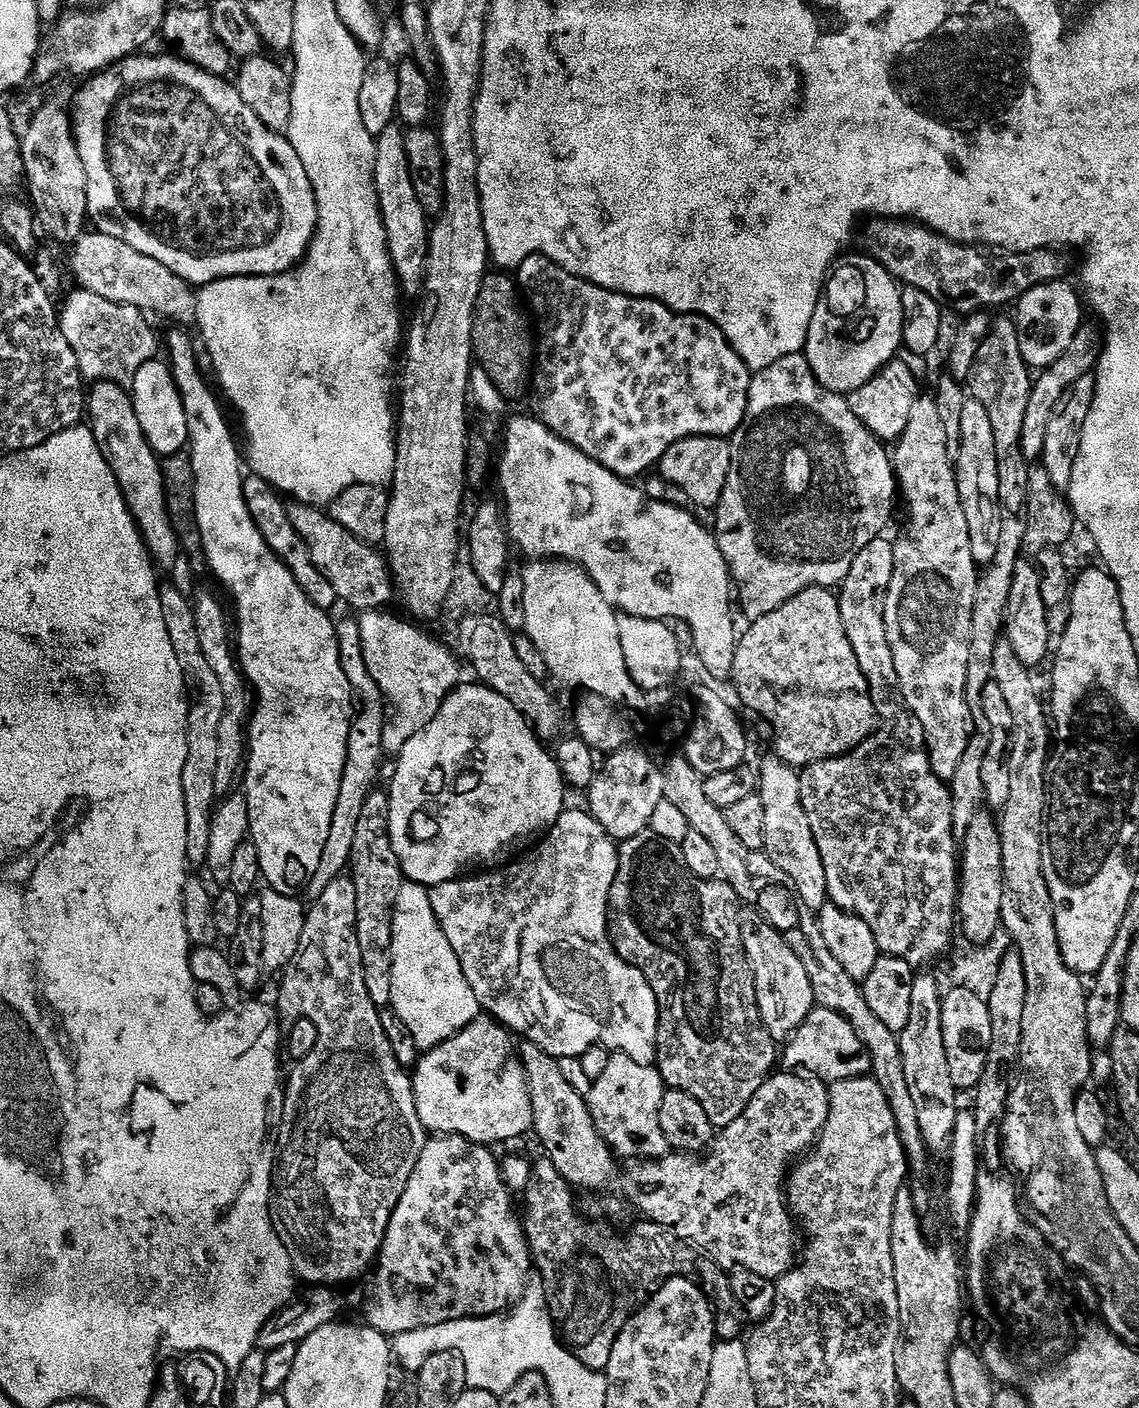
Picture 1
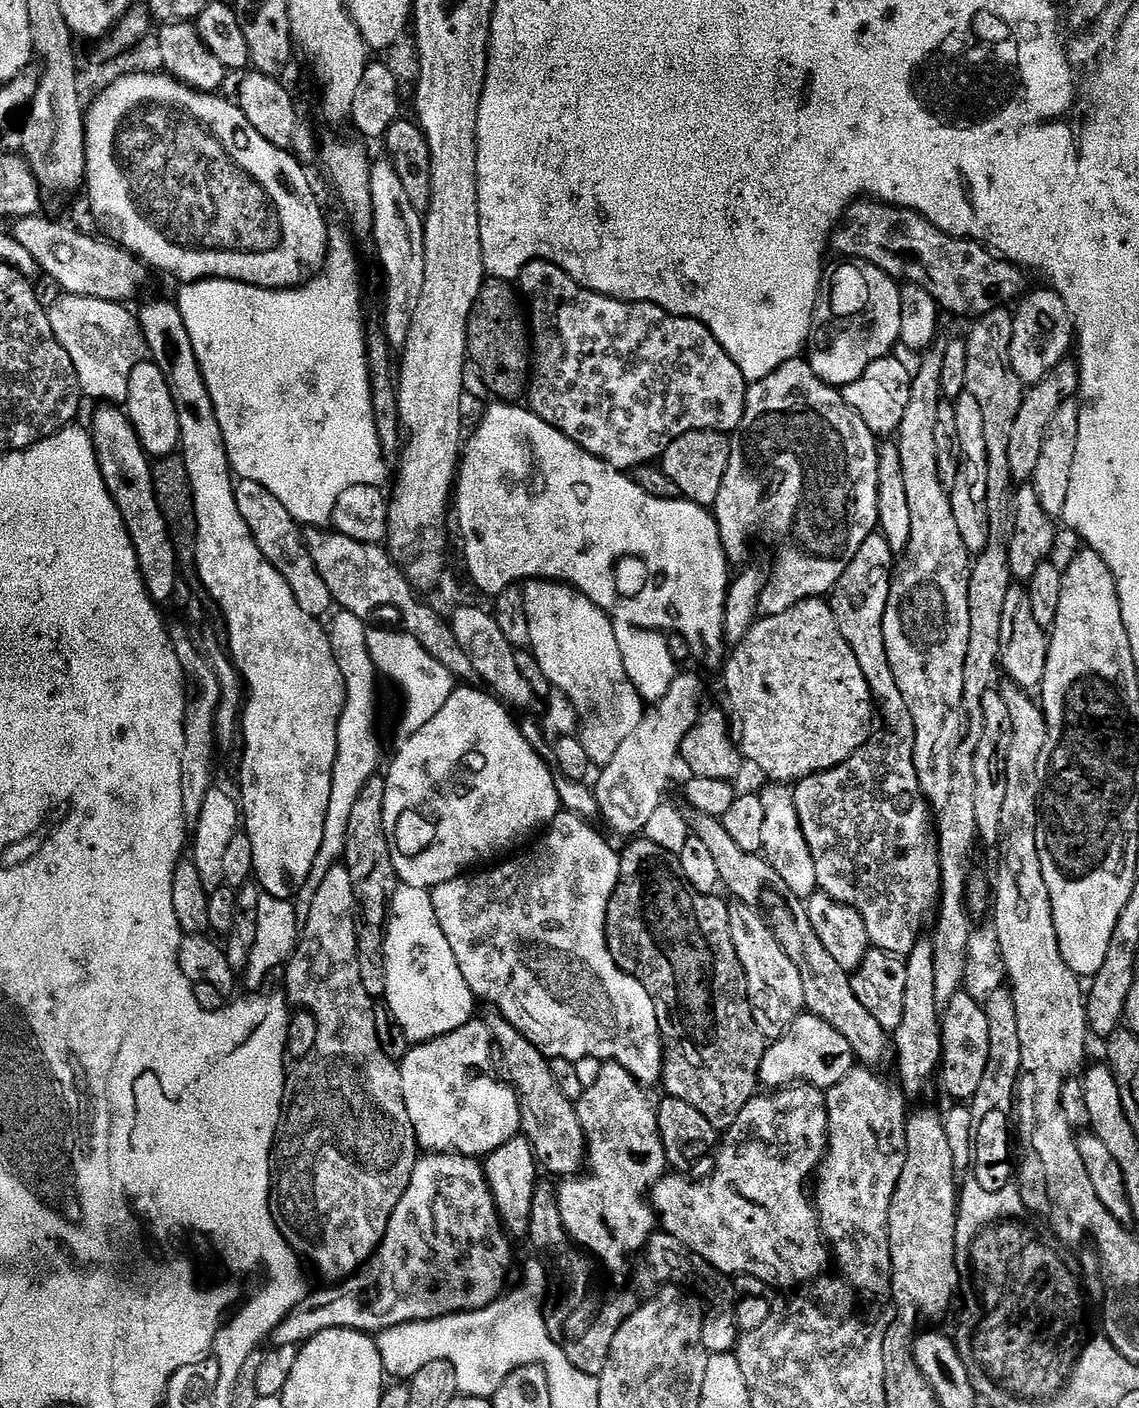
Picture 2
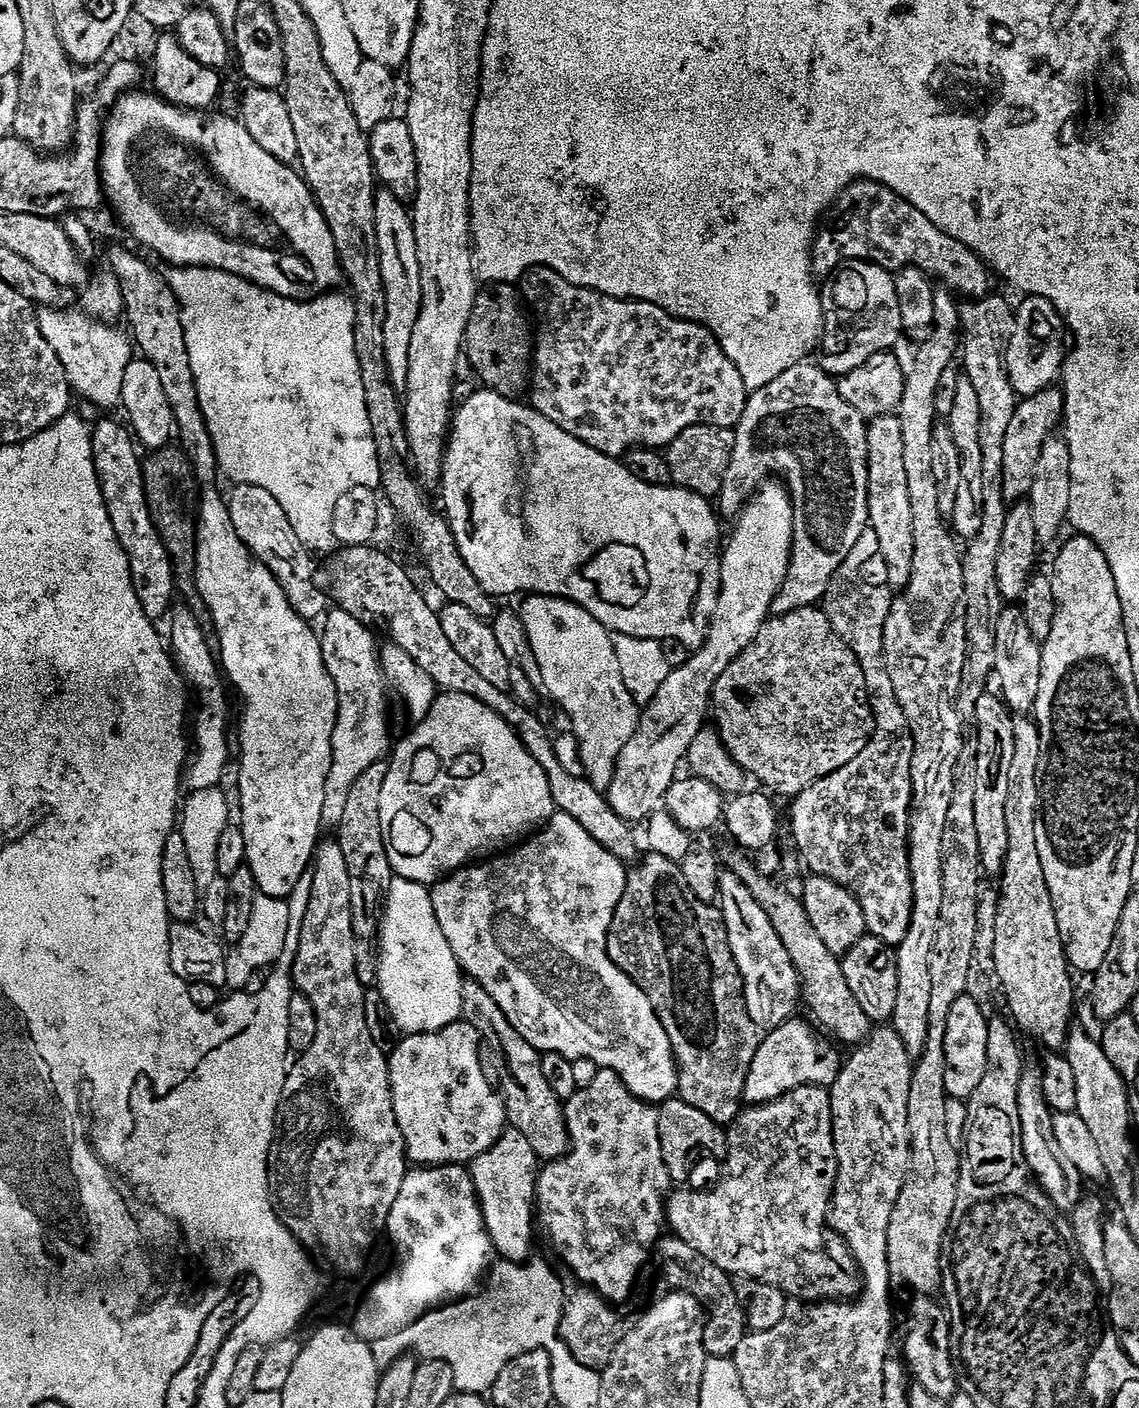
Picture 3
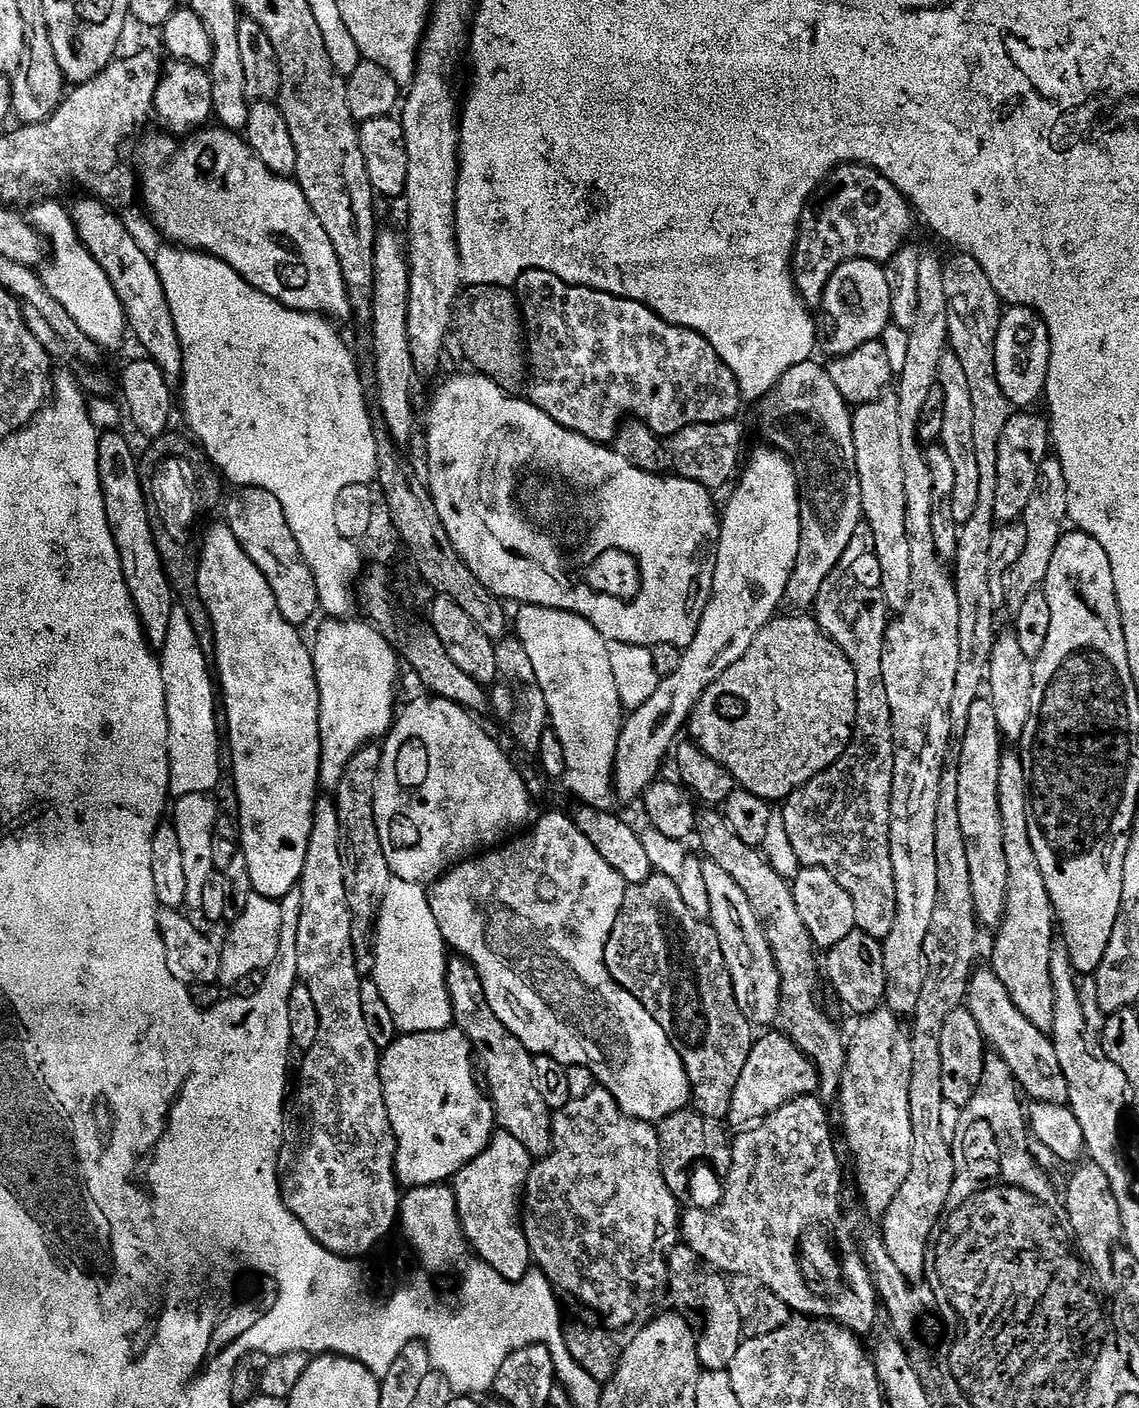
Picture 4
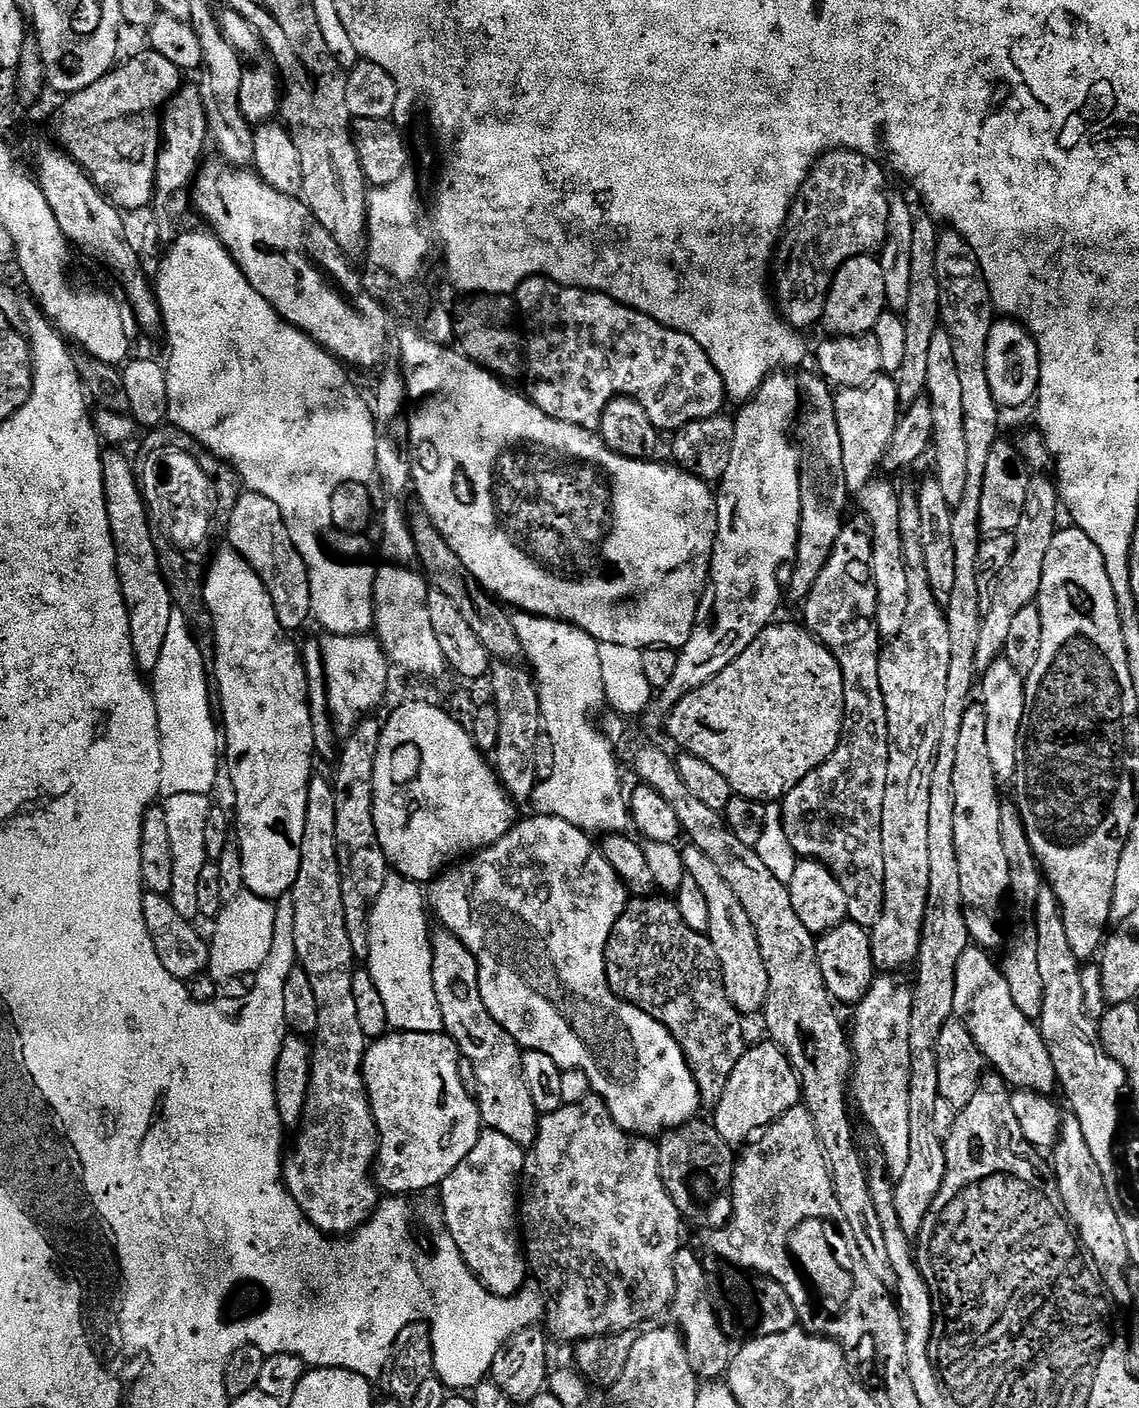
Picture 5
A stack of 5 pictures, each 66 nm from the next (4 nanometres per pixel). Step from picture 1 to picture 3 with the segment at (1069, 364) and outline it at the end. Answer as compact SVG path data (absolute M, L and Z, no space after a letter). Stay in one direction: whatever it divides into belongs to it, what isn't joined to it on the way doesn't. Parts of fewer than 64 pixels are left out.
M1059 387L1043 388L1038 394L1025 396L1014 410L1014 418L1006 429L1006 443L1002 446L1003 496L1007 503L1019 503L1033 488L1034 469L1048 436L1057 431L1064 414L1064 394Z

